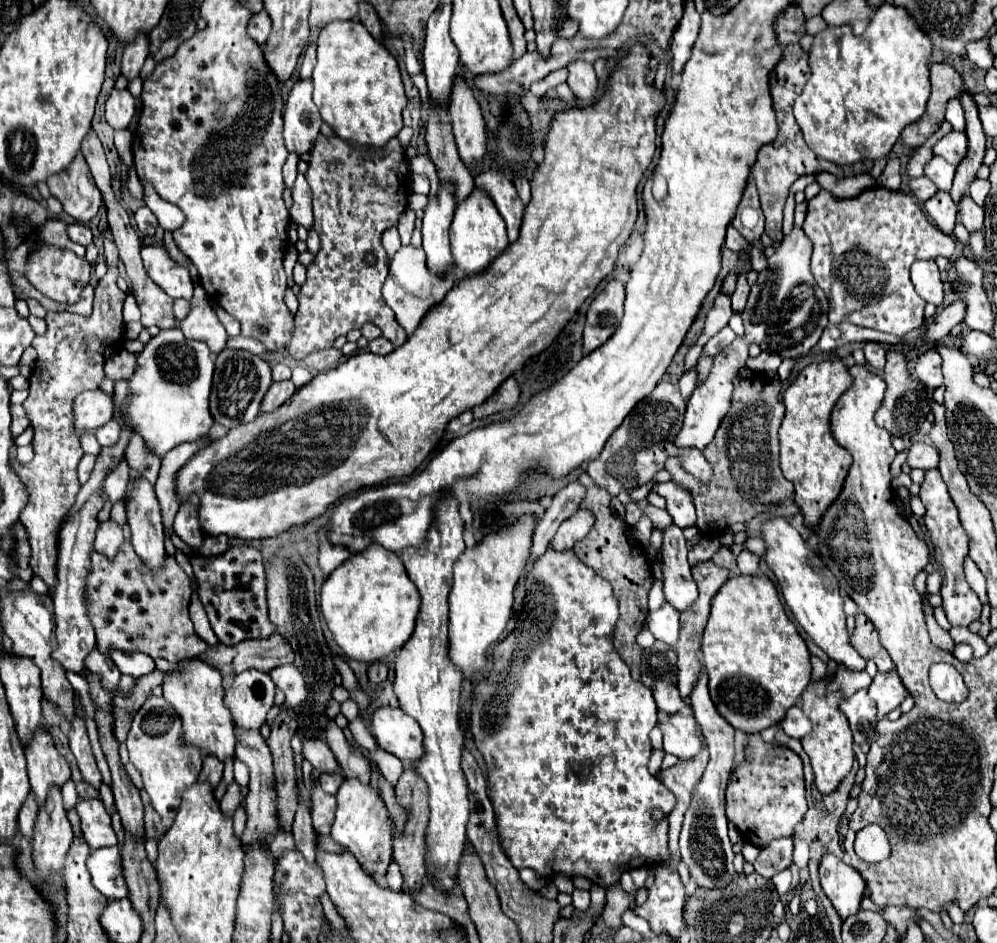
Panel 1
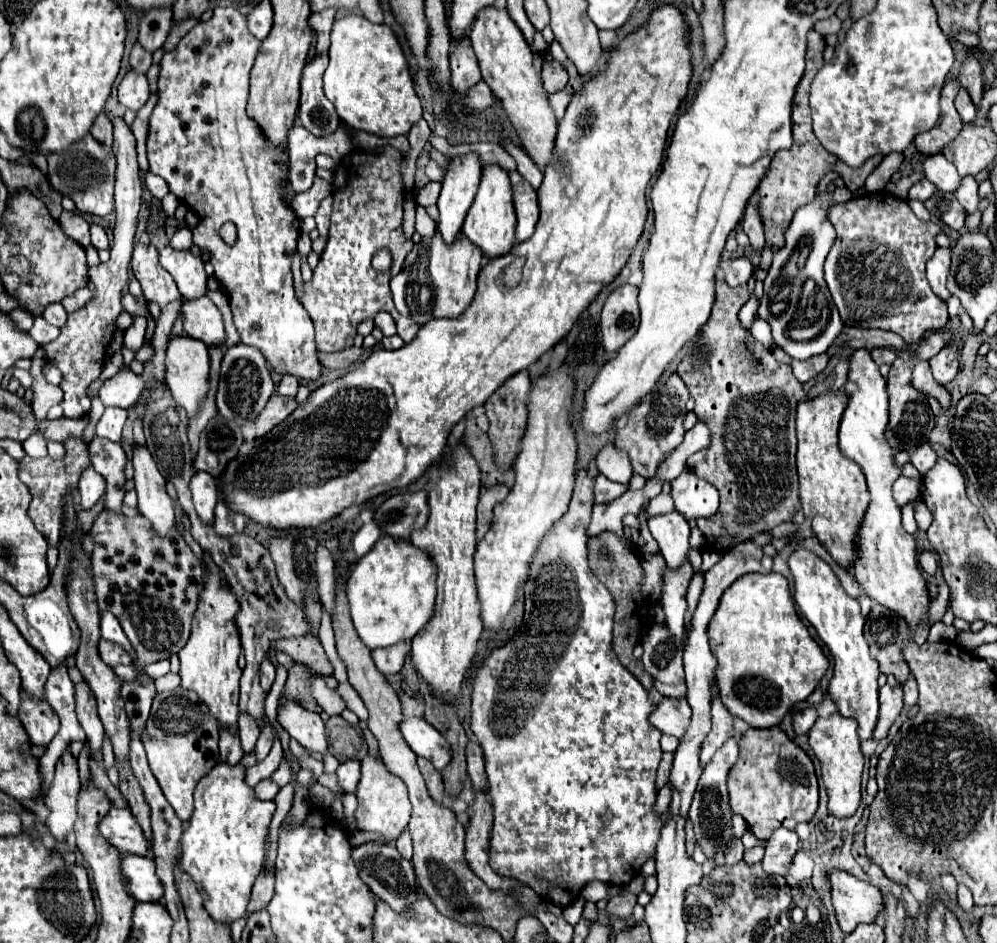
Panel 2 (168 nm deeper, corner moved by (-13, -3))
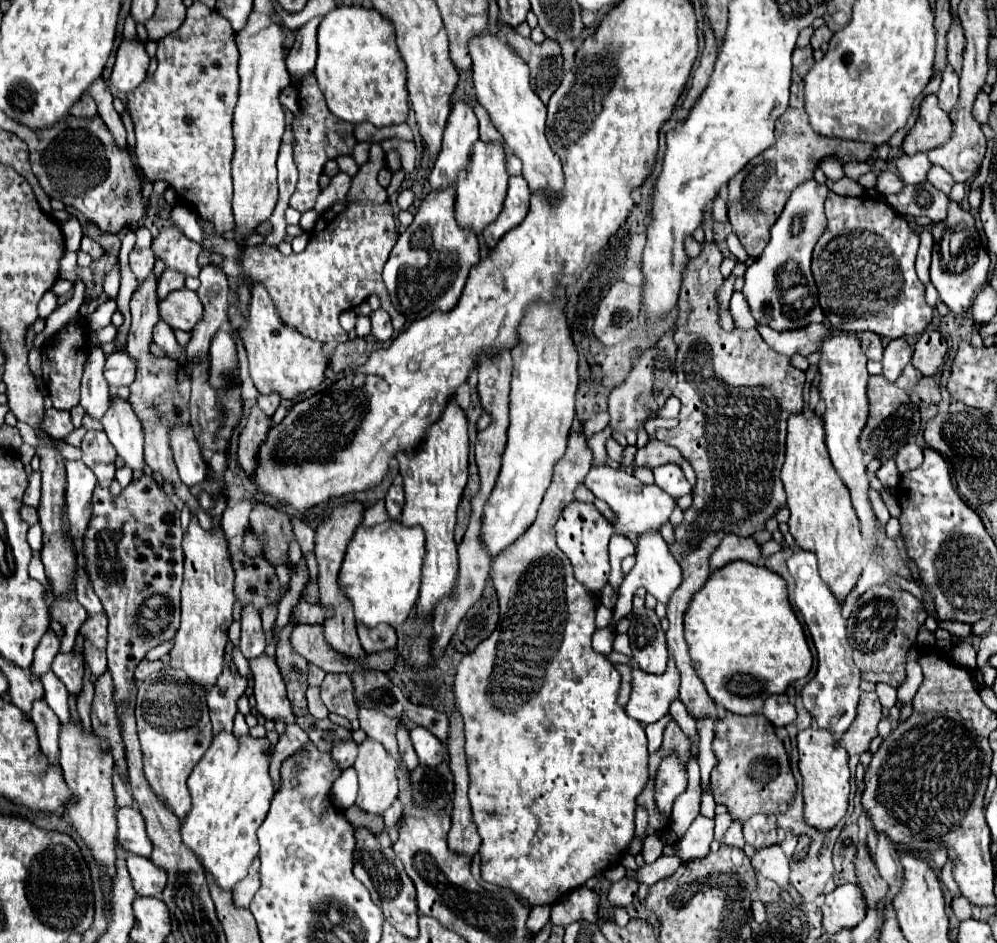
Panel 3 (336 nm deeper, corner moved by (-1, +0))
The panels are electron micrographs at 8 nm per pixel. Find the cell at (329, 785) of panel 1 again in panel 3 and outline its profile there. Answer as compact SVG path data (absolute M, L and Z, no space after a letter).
M336 741L332 749L332 759L336 767L340 771L346 771L348 767L352 767L356 759L356 751L358 751L358 745L354 741Z

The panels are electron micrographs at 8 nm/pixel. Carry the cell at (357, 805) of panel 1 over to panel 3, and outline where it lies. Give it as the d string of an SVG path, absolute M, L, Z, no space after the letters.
M366 739L358 747L358 757L354 763L360 781L356 799L358 809L372 815L382 815L394 803L398 797L396 767L398 763L378 741Z

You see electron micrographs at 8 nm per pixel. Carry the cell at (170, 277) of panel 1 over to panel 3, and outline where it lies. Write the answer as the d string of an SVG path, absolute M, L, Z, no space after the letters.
M164 227L160 235L152 241L152 251L156 259L166 263L166 269L178 271L186 277L198 277L200 267L196 263L202 247L186 239L176 227Z

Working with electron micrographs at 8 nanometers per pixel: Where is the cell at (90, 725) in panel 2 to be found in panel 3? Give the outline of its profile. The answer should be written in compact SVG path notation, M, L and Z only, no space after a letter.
M56 655L54 663L52 663L52 671L54 675L66 685L66 689L70 691L70 695L76 699L82 691L82 679L84 679L84 659L82 655Z

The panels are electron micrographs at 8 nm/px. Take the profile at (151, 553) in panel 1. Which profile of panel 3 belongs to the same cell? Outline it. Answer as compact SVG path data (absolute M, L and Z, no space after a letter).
M114 399L102 419L102 425L118 457L122 457L130 469L144 469L142 425L130 409L130 403Z

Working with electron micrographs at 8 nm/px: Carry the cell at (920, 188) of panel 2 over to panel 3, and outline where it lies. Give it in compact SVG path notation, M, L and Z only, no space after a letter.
M884 171L884 173L878 175L876 189L878 189L884 197L902 191L902 187L906 187L906 183L902 183L902 179L900 179L896 173L892 173L892 171Z

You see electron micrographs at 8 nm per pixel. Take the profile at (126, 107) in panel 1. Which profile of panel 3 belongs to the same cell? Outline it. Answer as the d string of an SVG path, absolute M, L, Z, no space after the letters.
M122 43L116 53L116 63L110 73L110 85L120 93L136 89L148 71L148 55L142 43Z

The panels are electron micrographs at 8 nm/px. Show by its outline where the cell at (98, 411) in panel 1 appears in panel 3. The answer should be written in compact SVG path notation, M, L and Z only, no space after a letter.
M116 351L108 355L104 365L104 377L110 387L130 385L134 381L134 373L136 373L136 365L124 351Z

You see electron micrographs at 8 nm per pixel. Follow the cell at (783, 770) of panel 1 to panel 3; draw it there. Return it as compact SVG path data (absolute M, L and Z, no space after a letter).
M726 713L716 723L716 737L712 743L718 759L712 769L714 801L728 807L732 819L746 823L750 815L778 815L792 805L796 795L796 779L790 769L784 743L776 737L774 725L764 715L734 715Z

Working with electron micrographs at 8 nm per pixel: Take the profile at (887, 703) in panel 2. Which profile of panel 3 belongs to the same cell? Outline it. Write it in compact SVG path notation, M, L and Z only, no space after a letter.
M876 691L872 693L862 693L860 703L858 703L858 715L846 735L838 741L840 747L848 751L848 755L860 755L868 749L870 741L878 735L876 725L882 719L882 705L878 701Z

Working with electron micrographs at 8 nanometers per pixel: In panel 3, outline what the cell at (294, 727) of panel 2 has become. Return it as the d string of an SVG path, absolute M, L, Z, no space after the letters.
M266 655L250 661L254 673L254 699L256 709L268 721L282 721L284 725L296 723L292 703L286 697L286 687L274 659Z

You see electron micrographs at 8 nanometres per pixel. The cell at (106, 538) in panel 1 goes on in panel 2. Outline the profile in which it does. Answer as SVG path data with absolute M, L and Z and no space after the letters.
M94 436L94 440L88 444L92 466L98 474L106 480L106 506L120 512L122 498L124 498L124 484L126 484L126 452L120 442L110 442L106 438Z

